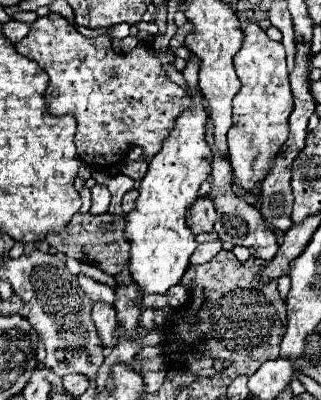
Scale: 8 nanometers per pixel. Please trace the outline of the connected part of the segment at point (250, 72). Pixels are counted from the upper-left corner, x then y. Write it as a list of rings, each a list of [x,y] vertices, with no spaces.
[[[249,23],[245,29],[243,47],[235,55],[235,71],[241,81],[241,89],[235,97],[233,127],[227,133],[229,163],[233,173],[231,185],[243,191],[251,191],[269,175],[281,145],[289,135],[293,95],[285,67],[285,49],[281,43],[271,41],[257,23]]]

